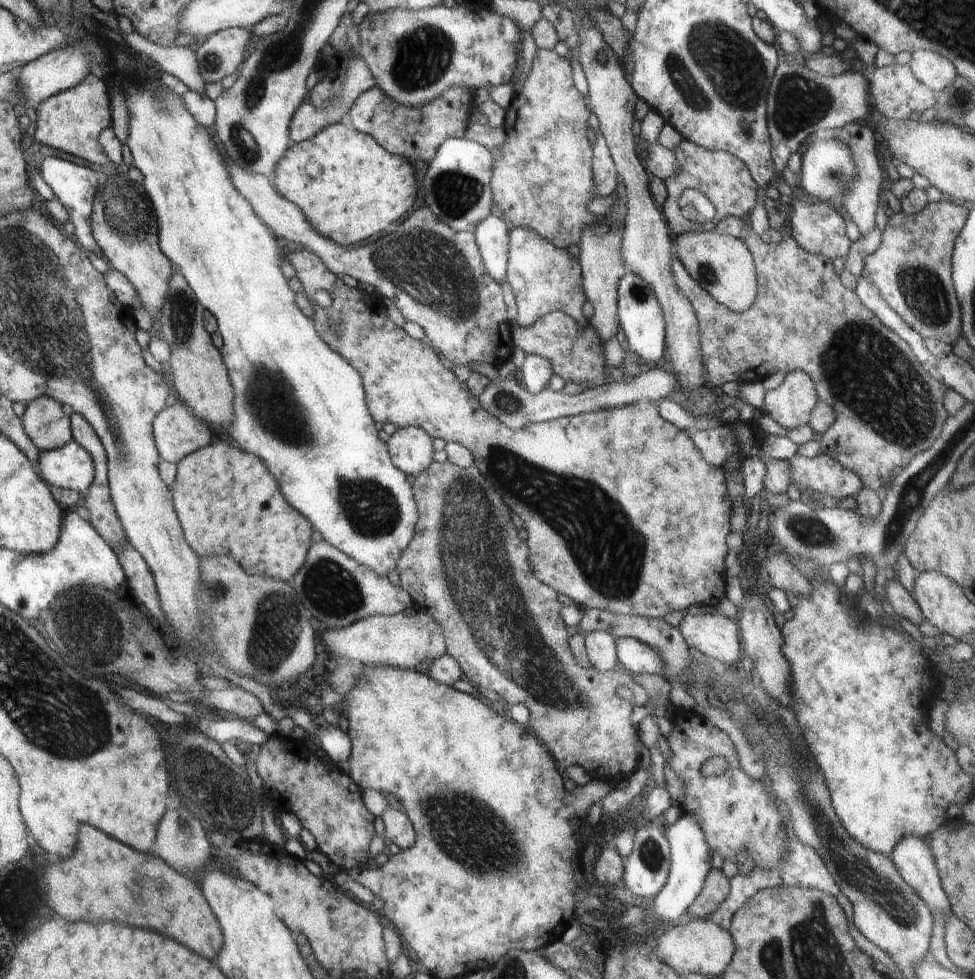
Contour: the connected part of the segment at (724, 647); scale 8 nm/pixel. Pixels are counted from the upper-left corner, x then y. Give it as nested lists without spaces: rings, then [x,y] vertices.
[[[684,614],[679,623],[688,646],[724,664],[742,660],[743,650],[737,622],[718,614]]]

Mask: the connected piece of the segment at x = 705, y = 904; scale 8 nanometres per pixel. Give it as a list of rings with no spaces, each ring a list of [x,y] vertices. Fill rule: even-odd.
[[[711,867],[707,874],[703,889],[688,907],[692,918],[710,918],[716,907],[726,900],[729,893],[729,878],[722,870]]]

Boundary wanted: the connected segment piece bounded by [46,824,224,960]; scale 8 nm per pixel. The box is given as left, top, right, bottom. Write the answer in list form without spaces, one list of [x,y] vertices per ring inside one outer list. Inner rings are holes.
[[[84,824],[84,828],[80,828],[78,840],[84,840],[84,844],[78,844],[76,860],[68,860],[60,866],[48,864],[46,868],[50,906],[58,916],[72,922],[84,920],[92,924],[120,922],[138,928],[142,924],[176,938],[186,948],[208,956],[208,960],[218,956],[224,944],[224,936],[214,918],[214,912],[208,906],[207,898],[204,898],[203,889],[196,886],[199,883],[176,874],[167,861],[136,852],[92,826]],[[132,892],[140,894],[142,906],[140,902],[132,902]]]

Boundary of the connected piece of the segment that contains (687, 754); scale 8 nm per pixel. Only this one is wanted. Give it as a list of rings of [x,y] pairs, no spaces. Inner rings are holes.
[[[680,714],[670,720],[676,728],[670,738],[667,739],[672,750],[671,767],[677,772],[686,786],[685,802],[682,806],[684,811],[692,811],[701,822],[707,843],[710,845],[711,854],[718,852],[724,860],[736,862],[736,854],[748,850],[753,858],[755,867],[773,869],[782,859],[787,857],[785,848],[785,820],[776,808],[774,801],[768,796],[763,780],[758,782],[750,778],[740,769],[740,763],[734,744],[724,731],[706,722],[706,718],[698,716],[684,716]],[[712,756],[722,756],[728,762],[726,771],[719,776],[707,777],[700,772],[702,764]]]

